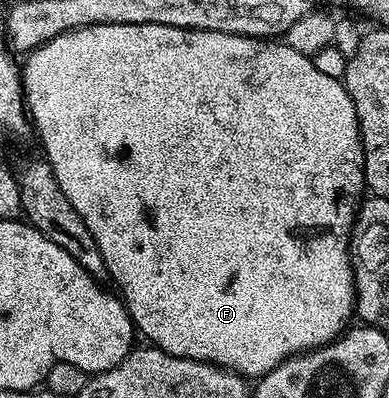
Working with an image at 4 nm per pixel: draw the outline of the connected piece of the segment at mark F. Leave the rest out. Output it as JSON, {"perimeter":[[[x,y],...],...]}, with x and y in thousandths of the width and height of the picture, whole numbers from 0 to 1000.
{"perimeter":[[[298,55],[211,65],[195,75],[149,85],[144,95],[126,98],[67,138],[54,166],[54,183],[59,251],[69,259],[69,281],[87,334],[93,339],[100,334],[100,347],[111,354],[108,394],[129,412],[157,482],[167,482],[167,492],[177,492],[177,513],[188,513],[188,523],[198,523],[198,543],[208,543],[208,553],[219,553],[219,573],[229,573],[229,583],[239,583],[239,603],[249,603],[249,623],[260,623],[260,643],[270,643],[270,668],[283,706],[296,706],[293,726],[311,741],[316,764],[324,769],[339,809],[347,812],[350,832],[365,847],[370,839],[388,857],[380,862],[391,872],[422,879],[429,889],[458,899],[548,910],[558,920],[573,920],[581,930],[596,930],[602,940],[622,940],[638,955],[663,955],[702,925],[720,920],[733,902],[753,897],[756,889],[787,889],[794,879],[812,879],[817,869],[843,869],[895,827],[897,812],[905,807],[900,799],[907,799],[913,789],[913,673],[907,628],[897,611],[905,606],[907,580],[918,568],[918,530],[938,495],[938,455],[933,450],[933,344],[923,329],[918,271],[897,241],[892,219],[874,198],[830,188],[817,176],[815,161],[805,161],[797,141],[774,131],[753,131],[753,121],[743,121],[735,103],[728,101],[643,95],[627,85],[581,85],[545,75],[478,75],[424,60],[301,60]]]}

